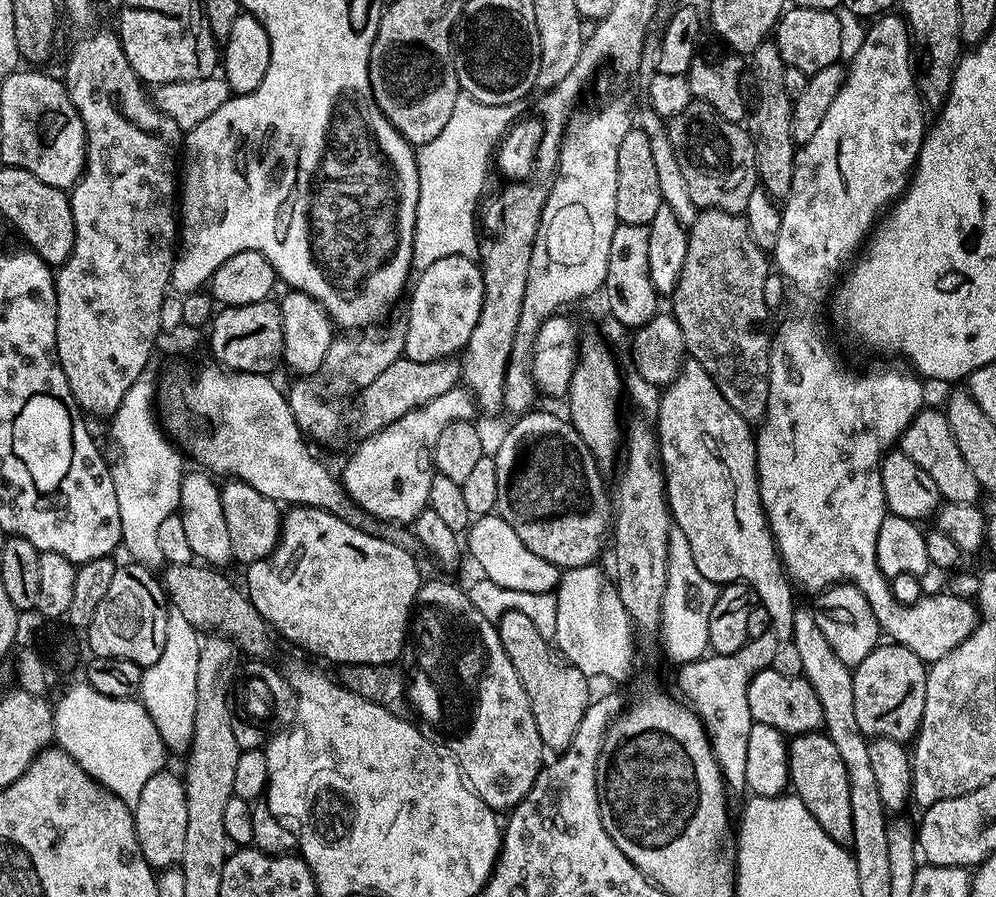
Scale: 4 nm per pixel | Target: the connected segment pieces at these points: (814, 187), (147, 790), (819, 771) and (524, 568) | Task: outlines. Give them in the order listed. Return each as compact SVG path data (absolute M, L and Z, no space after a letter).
M881 14L869 24L872 25L869 26L864 41L857 46L852 61L847 61L844 85L834 98L834 102L830 102L830 110L826 110L826 118L822 118L822 126L818 126L818 131L815 132L814 138L810 138L810 142L797 147L794 178L788 195L782 204L778 238L774 249L774 268L790 285L792 316L786 317L777 328L775 325L774 331L771 333L770 390L768 391L767 414L764 415L763 421L754 436L756 441L756 477L760 487L760 503L764 506L764 515L768 518L768 527L772 529L772 536L776 539L776 549L780 551L780 559L784 561L784 568L788 572L793 585L797 589L805 588L806 591L812 592L811 594L819 594L825 588L830 588L834 584L851 582L855 588L862 590L862 594L870 602L870 610L874 610L876 621L880 623L881 633L889 641L914 650L914 654L918 654L918 658L922 658L924 663L930 666L934 662L938 662L938 658L946 658L946 654L950 654L950 650L954 650L959 644L966 642L966 638L970 638L970 634L978 623L977 605L971 599L952 595L951 591L948 590L936 592L933 596L932 593L925 594L918 602L904 604L892 592L890 580L879 569L878 557L875 553L878 532L886 515L880 464L883 462L885 455L893 451L894 445L903 436L910 424L914 422L914 418L919 412L924 411L926 407L924 387L926 387L926 384L915 371L907 370L908 372L903 372L896 364L888 364L885 368L872 368L869 372L855 372L854 369L847 368L844 365L843 358L832 349L832 344L828 341L827 326L819 320L820 311L823 308L825 311L826 301L829 299L842 269L853 259L854 254L861 251L862 245L867 241L881 213L893 201L908 191L916 160L920 156L920 148L924 144L926 135L926 120L924 124L926 105L918 87L918 72L914 67L914 45L908 31L907 20L900 14Z
M162 770L154 774L142 786L142 794L138 794L138 802L132 808L134 830L138 838L138 846L142 850L142 858L154 870L163 870L179 865L182 858L182 846L186 839L186 790L183 779L179 775Z
M823 731L807 732L801 736L791 737L788 746L788 779L791 791L814 814L818 826L826 830L826 834L834 842L848 846L852 843L854 818L850 810L850 778L846 778L846 765L842 762L842 754L838 754L838 746Z
M498 514L473 519L466 532L466 548L467 551L468 548L472 551L477 566L482 570L480 572L506 590L531 594L555 593L560 584L562 569L546 562L546 558L538 558L538 554L534 554L534 550L530 550L530 546L526 546L526 542L522 542L518 534L514 534L514 526L510 526Z

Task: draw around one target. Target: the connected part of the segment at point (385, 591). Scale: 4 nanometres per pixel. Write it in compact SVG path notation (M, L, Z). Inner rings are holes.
M296 506L283 513L280 543L276 545L276 549L266 558L247 565L248 588L246 587L246 595L265 622L276 632L280 631L290 643L297 644L298 647L305 648L306 651L313 652L314 655L321 656L324 660L333 660L336 666L354 663L391 664L399 661L400 651L404 648L404 639L410 636L410 621L414 616L412 603L414 605L417 603L422 583L420 568L416 565L415 558L407 552L408 550L403 544L395 544L385 540L383 536L372 536L369 532L363 532L360 528L350 526L342 518L338 518L321 508Z

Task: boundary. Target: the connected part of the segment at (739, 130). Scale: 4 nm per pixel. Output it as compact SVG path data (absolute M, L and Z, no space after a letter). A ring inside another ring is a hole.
M693 99L682 114L683 120L684 132L669 131L668 140L674 146L674 154L678 154L678 166L682 166L682 178L686 178L690 198L694 198L697 209L717 208L723 212L743 213L750 194L758 186L754 142L747 127L735 119L722 118L722 114L714 110L712 103L707 104L697 99Z

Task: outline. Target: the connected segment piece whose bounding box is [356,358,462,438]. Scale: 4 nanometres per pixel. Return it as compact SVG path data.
M407 358L395 360L370 386L359 389L360 417L356 420L357 437L374 435L378 430L390 426L402 414L410 414L410 410L418 410L434 398L442 398L446 390L457 387L462 380L462 364L459 359L431 360L430 362L414 362Z

